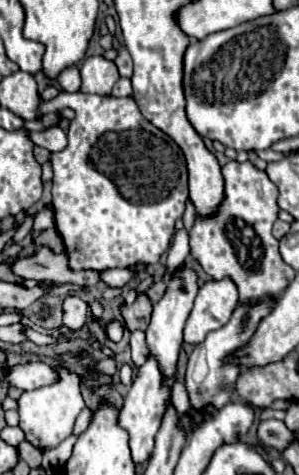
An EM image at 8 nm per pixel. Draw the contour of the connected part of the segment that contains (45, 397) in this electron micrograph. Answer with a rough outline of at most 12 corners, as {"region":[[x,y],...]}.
{"region":[[79,374],[23,392],[19,428],[39,450],[73,430],[85,408]]}

